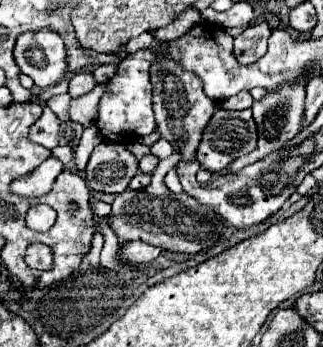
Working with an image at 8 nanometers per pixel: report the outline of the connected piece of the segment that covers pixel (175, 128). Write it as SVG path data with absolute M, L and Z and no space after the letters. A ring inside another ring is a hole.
M144 32L126 44L128 52L148 50L148 48L156 50L156 66L162 70L162 84L152 86L152 108L156 114L156 126L158 126L162 138L166 138L174 148L178 148L182 152L182 158L186 162L190 162L190 160L194 160L196 142L200 142L200 134L202 134L204 126L208 124L208 118L214 114L216 104L214 104L214 100L210 100L204 94L202 80L194 72L184 70L174 58L170 58L166 54L168 42L156 40L154 32Z

